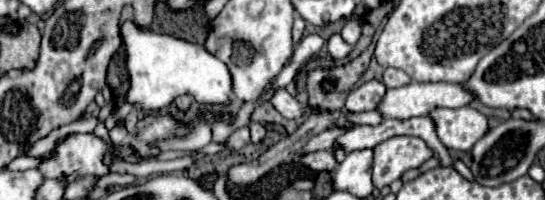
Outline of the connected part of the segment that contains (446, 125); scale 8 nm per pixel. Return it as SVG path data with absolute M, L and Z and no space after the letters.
M470 106L436 108L428 112L428 118L432 118L440 142L454 150L470 150L488 132L486 116Z

